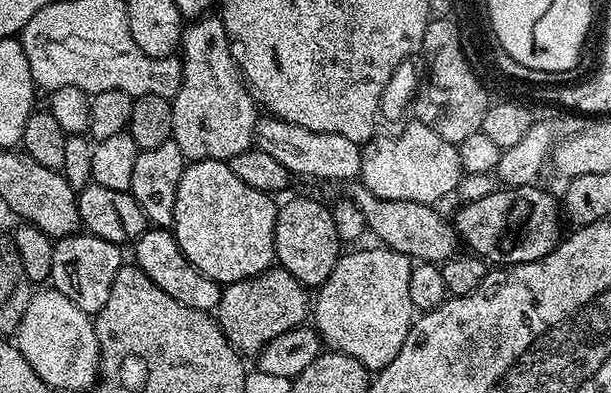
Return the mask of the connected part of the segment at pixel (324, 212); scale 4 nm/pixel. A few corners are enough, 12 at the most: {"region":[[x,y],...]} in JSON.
{"region":[[331,206],[275,212],[275,262],[318,288],[341,253]]}

